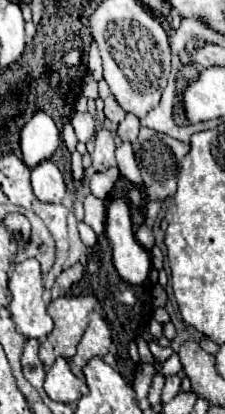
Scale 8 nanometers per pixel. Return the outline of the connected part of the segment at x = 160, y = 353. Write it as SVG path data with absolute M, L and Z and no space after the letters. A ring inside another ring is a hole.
M153 340L149 342L149 349L155 360L161 363L166 361L173 353L173 349L171 347L161 347Z

